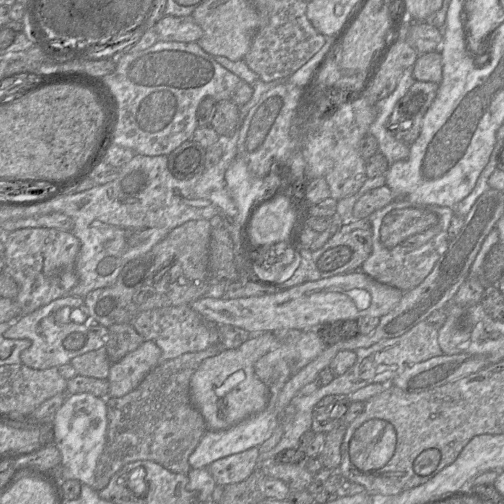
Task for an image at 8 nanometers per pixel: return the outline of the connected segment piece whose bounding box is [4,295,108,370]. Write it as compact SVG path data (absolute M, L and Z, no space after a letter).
M66 295L55 299L28 315L19 316L5 331L4 337L8 339L28 339L31 341L31 346L21 352L20 358L23 364L32 369L44 370L68 364L73 358L98 350L105 347L106 344L108 328L96 322L89 312L88 319L82 324L72 321L67 324L56 322L55 314L60 308L68 306L74 309L82 305L85 305L82 297Z

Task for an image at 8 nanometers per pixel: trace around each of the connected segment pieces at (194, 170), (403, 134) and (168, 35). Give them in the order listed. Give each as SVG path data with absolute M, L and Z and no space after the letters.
M190 139L167 157L169 171L177 179L189 179L204 171L205 149Z
M415 81L408 92L396 102L386 127L397 139L411 145L418 138L422 119L434 101L439 84Z
M165 15L153 27L157 33L159 41L175 42L198 42L203 30L194 20L192 15L189 16L167 16Z

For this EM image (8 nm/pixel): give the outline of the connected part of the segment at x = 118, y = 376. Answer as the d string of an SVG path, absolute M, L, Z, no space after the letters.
M143 341L137 349L112 363L108 376L108 397L122 397L134 390L159 364L160 356L161 350L155 342Z

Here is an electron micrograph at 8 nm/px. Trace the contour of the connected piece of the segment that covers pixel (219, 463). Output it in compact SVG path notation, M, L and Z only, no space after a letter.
M258 447L212 462L207 469L217 485L227 486L247 479L258 468Z

